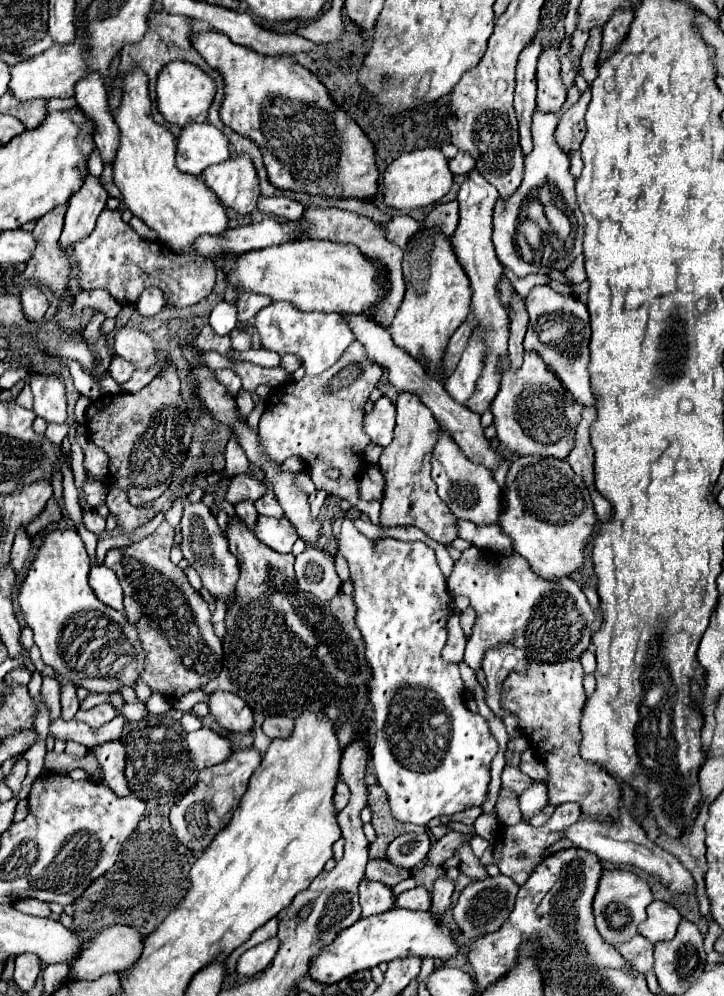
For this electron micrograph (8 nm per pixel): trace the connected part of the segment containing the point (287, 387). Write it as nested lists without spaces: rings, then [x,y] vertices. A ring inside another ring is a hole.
[[[354,342],[344,352],[344,356],[322,376],[304,376],[298,382],[288,382],[276,388],[268,396],[266,410],[260,416],[258,424],[264,452],[272,456],[272,460],[284,462],[290,456],[300,456],[306,462],[306,470],[312,474],[316,488],[324,488],[328,490],[328,494],[346,498],[358,510],[366,512],[374,524],[380,522],[380,502],[358,500],[358,480],[362,476],[364,450],[370,444],[368,434],[362,430],[364,404],[368,402],[370,392],[380,382],[380,376],[382,368],[374,360],[368,360],[360,342]],[[348,366],[358,366],[360,376],[344,388],[328,392],[328,382]],[[328,468],[342,470],[342,476],[338,480],[326,478],[324,472]]]

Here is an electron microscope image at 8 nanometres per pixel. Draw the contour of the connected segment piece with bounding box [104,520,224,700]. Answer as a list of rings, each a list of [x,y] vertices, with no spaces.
[[[162,520],[156,532],[146,536],[144,540],[130,544],[126,548],[114,548],[106,554],[104,566],[112,568],[120,580],[120,586],[124,588],[124,616],[130,624],[138,628],[140,642],[144,642],[144,668],[140,672],[140,678],[156,692],[164,694],[170,700],[180,698],[182,694],[188,694],[192,690],[202,688],[208,680],[216,678],[222,668],[222,642],[214,634],[212,622],[210,622],[210,610],[208,604],[202,600],[202,596],[190,586],[186,574],[170,562],[170,548],[174,540],[174,528]]]

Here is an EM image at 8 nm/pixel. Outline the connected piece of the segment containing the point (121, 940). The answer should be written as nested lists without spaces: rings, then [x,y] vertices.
[[[114,924],[98,932],[88,942],[84,942],[82,952],[78,952],[76,962],[72,962],[70,968],[78,980],[96,980],[106,972],[122,972],[130,968],[140,958],[140,952],[142,952],[142,934],[136,928]]]

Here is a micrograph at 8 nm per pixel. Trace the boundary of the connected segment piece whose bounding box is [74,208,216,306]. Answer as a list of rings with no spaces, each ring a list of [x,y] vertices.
[[[110,208],[100,212],[92,234],[74,244],[74,256],[78,258],[80,286],[84,290],[106,290],[120,304],[134,304],[144,288],[156,286],[164,292],[168,306],[190,306],[204,300],[212,292],[216,280],[216,266],[212,260],[188,260],[160,242],[140,238],[130,224],[122,222],[120,210]]]

